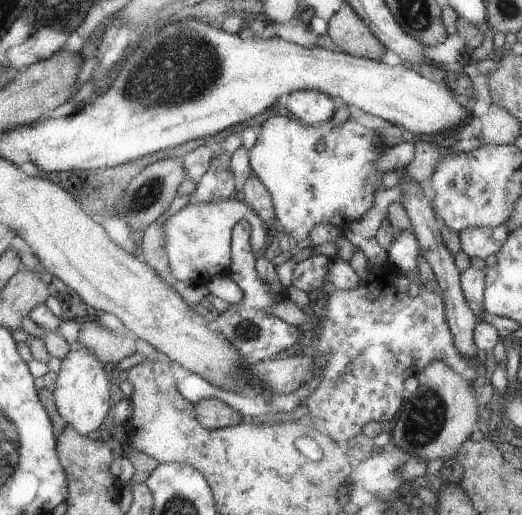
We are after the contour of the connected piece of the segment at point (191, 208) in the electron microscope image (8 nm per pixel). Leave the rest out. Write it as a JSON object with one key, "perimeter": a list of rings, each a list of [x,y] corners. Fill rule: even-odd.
{"perimeter":[[[241,196],[226,200],[189,203],[164,224],[164,248],[170,263],[171,278],[190,282],[194,285],[207,285],[217,274],[228,274],[232,262],[232,231],[235,224],[246,221],[251,224],[250,244],[253,252],[261,250],[267,243],[268,232],[257,214],[246,206]]]}

